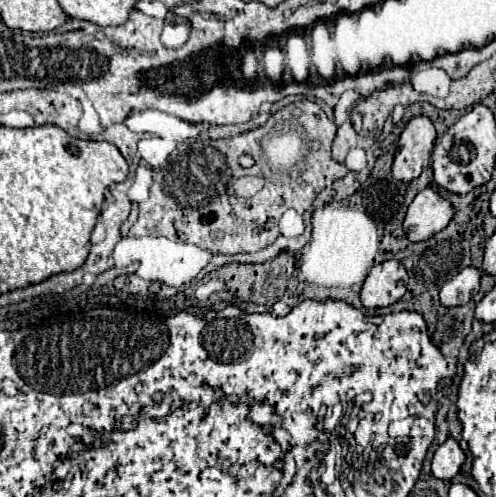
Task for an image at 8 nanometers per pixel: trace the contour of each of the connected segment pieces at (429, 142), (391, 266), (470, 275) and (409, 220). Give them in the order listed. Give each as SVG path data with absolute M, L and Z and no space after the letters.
M414 116L402 130L398 154L394 156L392 176L402 182L412 182L430 162L436 128L428 116Z
M386 260L376 264L360 292L360 300L366 308L384 308L398 302L408 284L408 272L398 260Z
M468 266L440 288L440 302L444 306L462 306L468 304L472 296L478 294L478 290L480 290L480 270Z
M424 188L416 194L412 204L408 206L404 218L404 230L408 240L422 242L444 230L454 216L454 206L442 198L436 190Z

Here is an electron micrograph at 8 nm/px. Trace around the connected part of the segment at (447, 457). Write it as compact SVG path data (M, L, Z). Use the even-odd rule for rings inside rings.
M448 438L442 446L438 446L438 450L434 452L432 458L432 474L440 480L450 480L458 474L462 462L464 462L464 452L458 446L458 442L454 438Z

